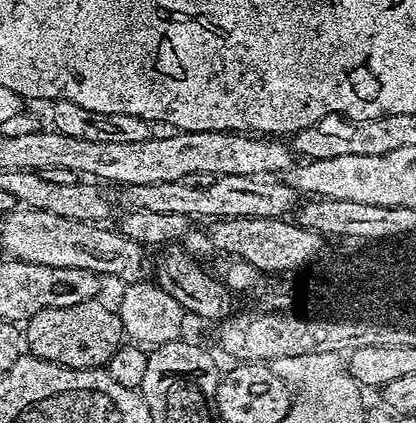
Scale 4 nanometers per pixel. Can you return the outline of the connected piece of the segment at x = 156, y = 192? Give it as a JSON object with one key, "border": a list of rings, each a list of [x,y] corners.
{"border":[[[269,174],[256,176],[217,175],[214,184],[205,188],[193,187],[184,180],[181,182],[160,182],[129,187],[130,206],[148,212],[177,212],[192,220],[206,218],[286,218],[289,210],[299,205],[299,191],[294,190],[285,180]]]}

